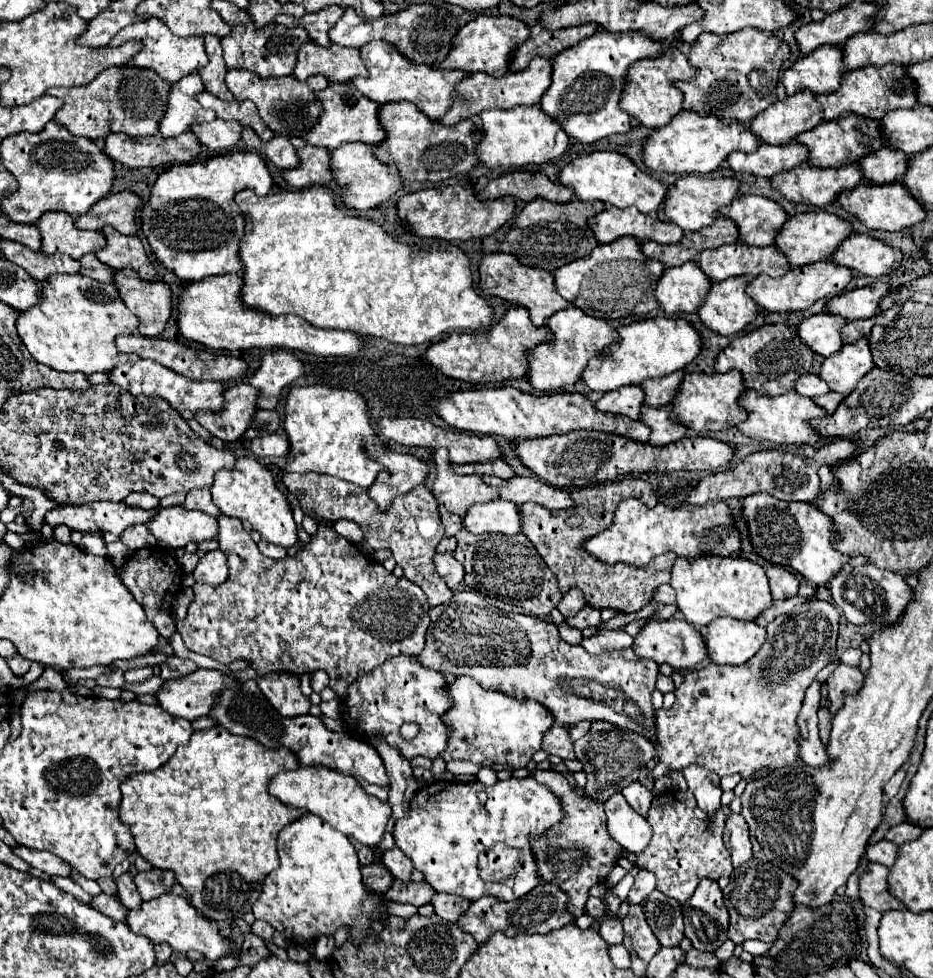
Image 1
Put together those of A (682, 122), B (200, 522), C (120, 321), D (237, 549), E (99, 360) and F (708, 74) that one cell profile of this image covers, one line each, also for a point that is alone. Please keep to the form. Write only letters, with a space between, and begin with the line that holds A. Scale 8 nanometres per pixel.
A
B
C E
D
F

